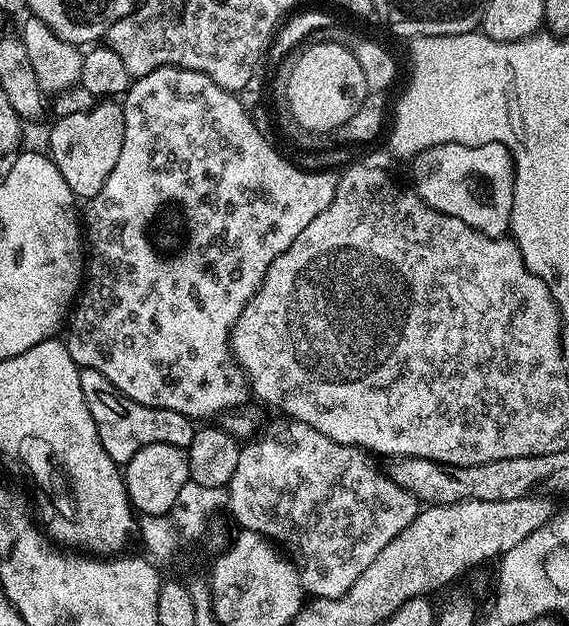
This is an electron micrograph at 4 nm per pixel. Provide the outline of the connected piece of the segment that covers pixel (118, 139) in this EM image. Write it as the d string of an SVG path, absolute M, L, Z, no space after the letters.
M104 98L94 107L82 110L82 114L61 116L55 122L48 132L47 155L58 166L62 178L66 178L73 197L87 202L106 186L106 178L110 178L118 154L122 154L122 138L126 134L123 107L115 99Z

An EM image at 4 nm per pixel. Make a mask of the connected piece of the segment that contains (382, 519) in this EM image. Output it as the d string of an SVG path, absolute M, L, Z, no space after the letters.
M288 422L288 425L277 436L263 436L253 438L241 447L238 454L238 467L234 470L234 478L227 486L227 511L232 511L232 516L240 523L238 525L241 529L257 532L283 549L288 559L296 565L301 584L309 597L317 600L338 598L342 594L346 594L346 590L350 590L350 586L354 586L354 582L358 582L358 578L362 578L362 572L370 566L370 562L374 562L374 558L378 558L378 554L382 554L382 550L386 550L386 546L390 546L390 542L394 542L394 538L398 538L398 534L402 534L402 530L406 530L406 526L410 526L410 522L414 522L422 505L410 490L404 490L398 482L390 479L387 471L381 465L379 468L375 464L377 461L365 449L354 448L351 444L339 444L326 438L326 434L305 424L295 422Z

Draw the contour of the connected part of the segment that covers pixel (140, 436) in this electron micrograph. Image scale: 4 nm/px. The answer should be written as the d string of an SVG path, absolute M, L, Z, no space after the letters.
M80 369L82 382L82 398L86 398L86 407L90 409L90 418L94 418L94 426L98 426L98 438L102 438L102 446L106 454L115 464L125 465L142 450L142 446L169 444L187 450L190 442L194 442L197 425L192 417L178 414L178 410L151 408L142 406L142 402L134 402L134 398L126 398L106 378L106 374L98 374L98 370Z

